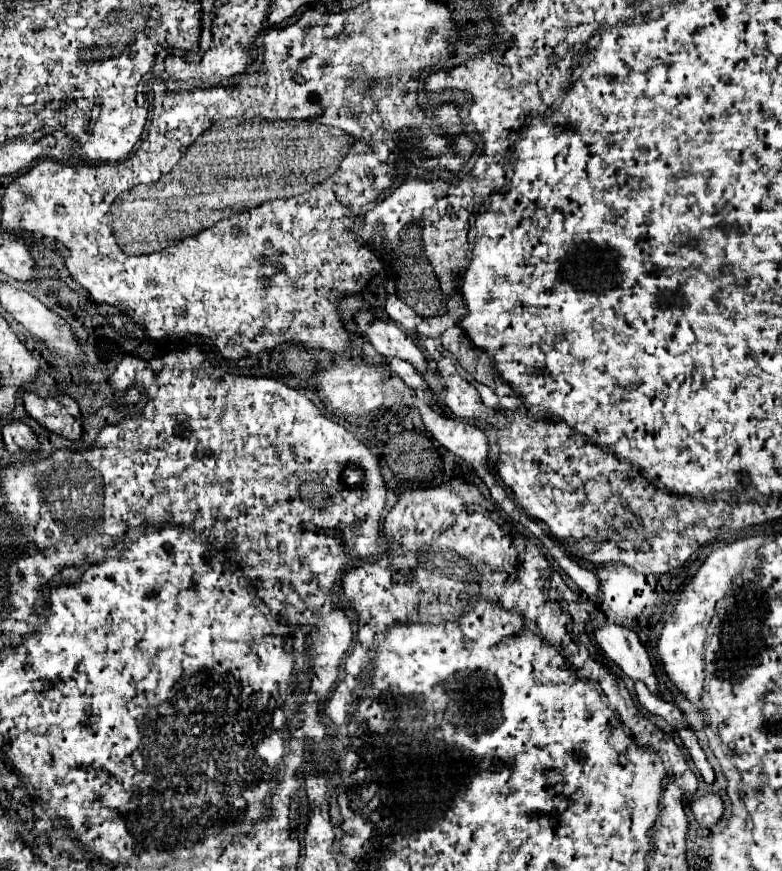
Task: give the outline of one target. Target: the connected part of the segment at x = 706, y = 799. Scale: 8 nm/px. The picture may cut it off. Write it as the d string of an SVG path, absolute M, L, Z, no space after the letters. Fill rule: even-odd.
M705 794L697 800L691 802L691 812L695 816L695 820L701 824L701 826L711 826L715 824L721 814L723 814L723 802L717 794Z

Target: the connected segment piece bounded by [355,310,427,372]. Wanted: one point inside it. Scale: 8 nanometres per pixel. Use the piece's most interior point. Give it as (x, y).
(388, 339)

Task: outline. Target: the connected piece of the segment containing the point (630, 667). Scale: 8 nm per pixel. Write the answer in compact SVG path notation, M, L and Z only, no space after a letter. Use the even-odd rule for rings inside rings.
M603 622L601 626L597 626L593 630L593 636L595 636L599 648L605 652L605 656L611 662L615 662L631 680L641 680L647 684L647 688L653 690L653 694L659 694L657 680L651 670L649 654L641 646L641 642L633 630Z

